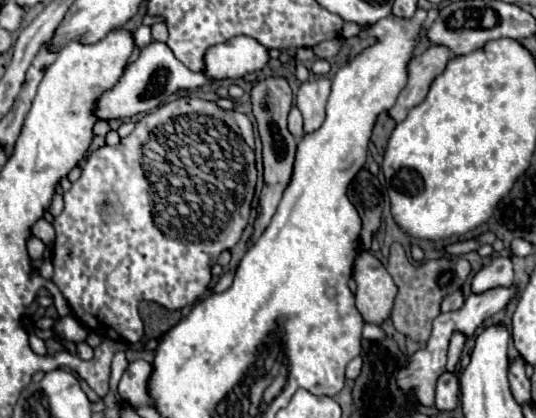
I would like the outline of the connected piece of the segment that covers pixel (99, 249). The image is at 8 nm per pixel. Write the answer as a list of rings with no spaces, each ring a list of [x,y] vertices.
[[[177,98],[155,112],[149,112],[143,116],[135,130],[127,136],[121,138],[117,146],[101,146],[95,152],[91,152],[85,160],[83,174],[77,182],[73,182],[71,190],[63,194],[65,208],[63,212],[55,218],[55,246],[53,246],[53,268],[55,268],[55,284],[67,298],[69,306],[77,314],[77,318],[95,334],[115,340],[115,342],[139,342],[143,336],[143,322],[139,316],[139,302],[141,300],[153,300],[163,304],[165,308],[183,308],[187,304],[193,304],[195,298],[199,298],[211,282],[211,266],[217,262],[219,254],[223,250],[233,248],[241,234],[243,228],[247,226],[249,212],[251,212],[251,200],[255,194],[255,184],[257,184],[257,168],[255,168],[255,144],[253,144],[253,130],[251,124],[245,122],[245,126],[239,126],[239,112],[235,110],[223,110],[215,102],[207,102],[201,98]]]

